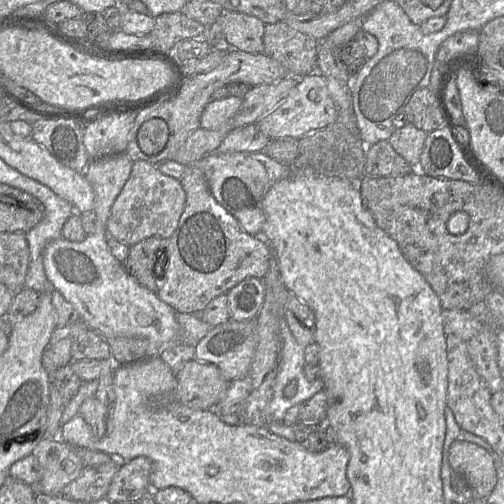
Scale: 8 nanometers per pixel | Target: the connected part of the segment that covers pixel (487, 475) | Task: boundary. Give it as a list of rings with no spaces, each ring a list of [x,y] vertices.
[[[455,440],[450,445],[448,461],[452,471],[466,480],[473,500],[485,500],[497,481],[492,455],[475,443]]]

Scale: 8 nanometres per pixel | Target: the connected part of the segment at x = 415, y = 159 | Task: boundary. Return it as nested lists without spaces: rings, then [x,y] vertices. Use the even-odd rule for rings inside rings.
[[[407,123],[402,128],[394,129],[389,143],[412,167],[418,167],[428,133]]]

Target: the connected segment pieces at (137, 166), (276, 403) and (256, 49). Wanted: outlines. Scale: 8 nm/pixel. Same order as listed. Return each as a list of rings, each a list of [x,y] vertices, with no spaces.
[[[147,161],[133,162],[133,168],[120,194],[115,199],[107,221],[107,233],[132,246],[151,236],[169,239],[183,213],[186,194],[180,180],[162,174]]]
[[[285,318],[280,323],[279,337],[281,349],[270,401],[270,422],[282,422],[288,409],[303,404],[324,389],[324,382],[320,377],[313,381],[306,378],[305,347],[296,341]]]
[[[242,12],[223,13],[223,36],[230,48],[251,54],[263,53],[266,24],[259,18]]]

